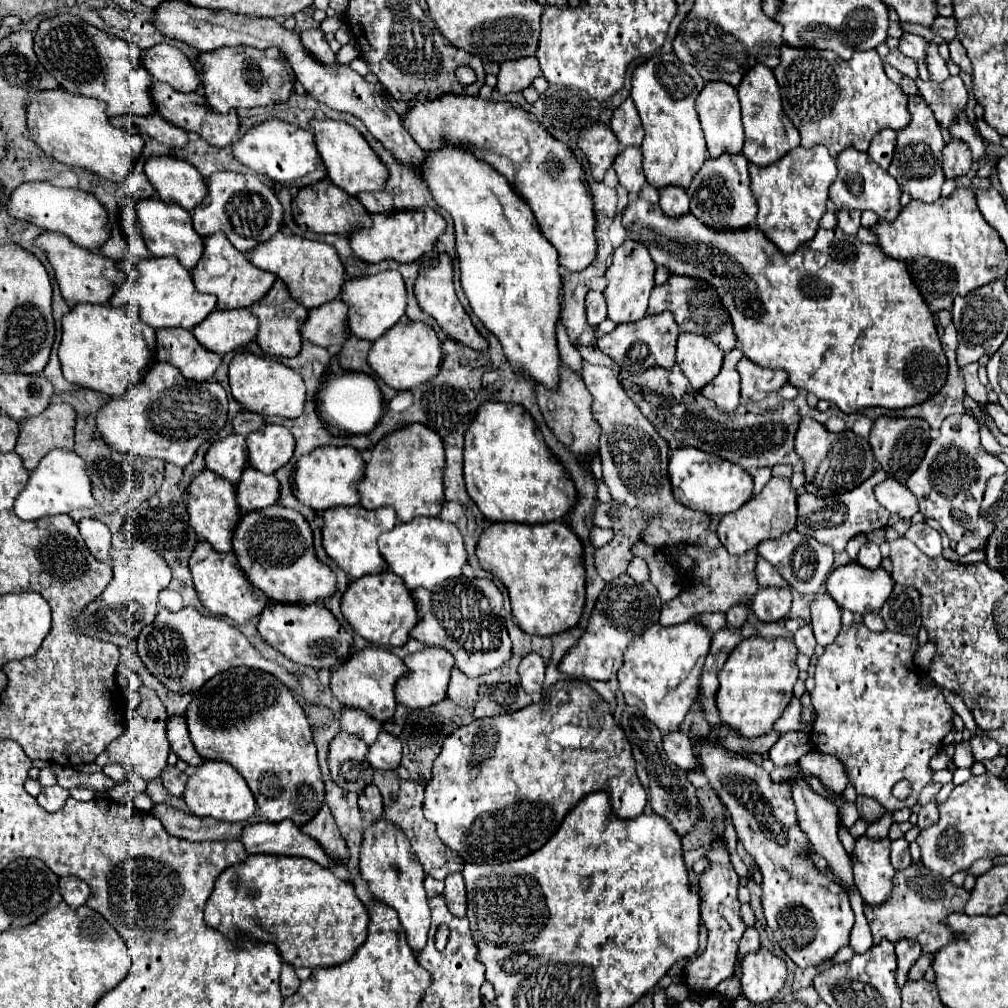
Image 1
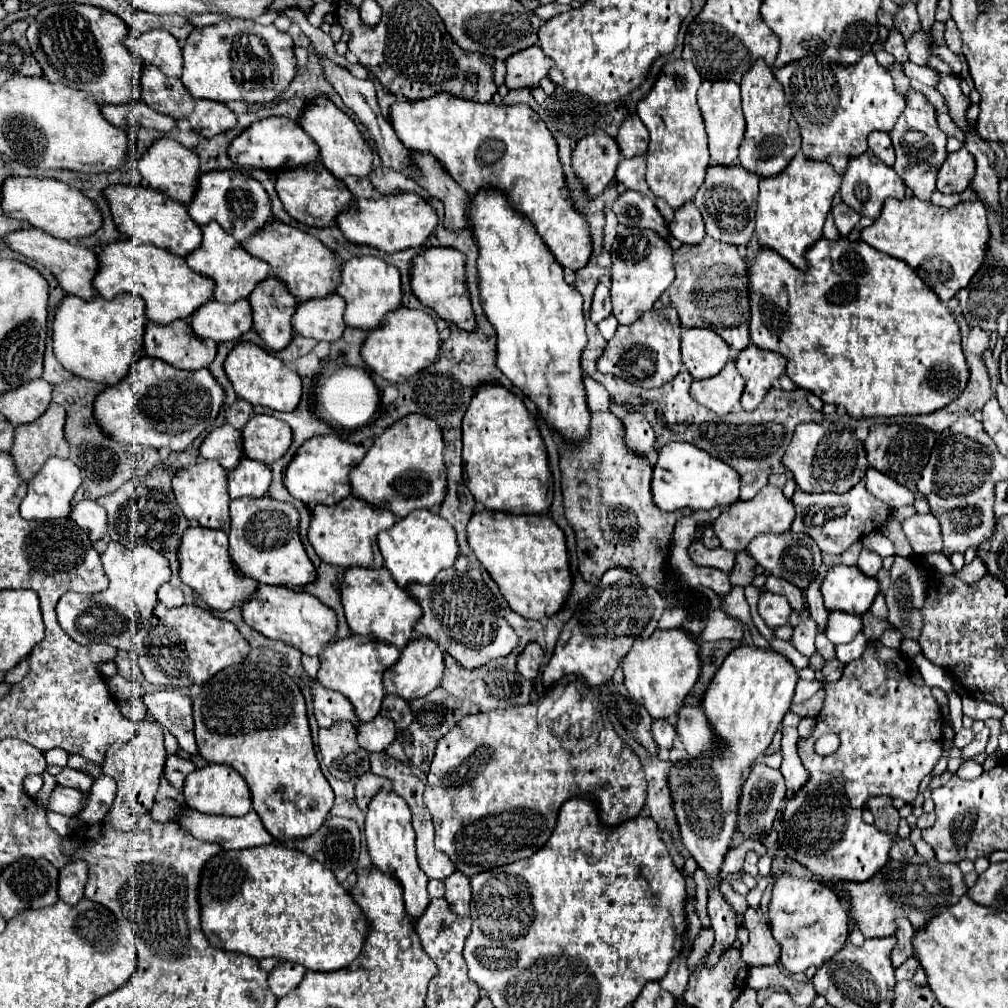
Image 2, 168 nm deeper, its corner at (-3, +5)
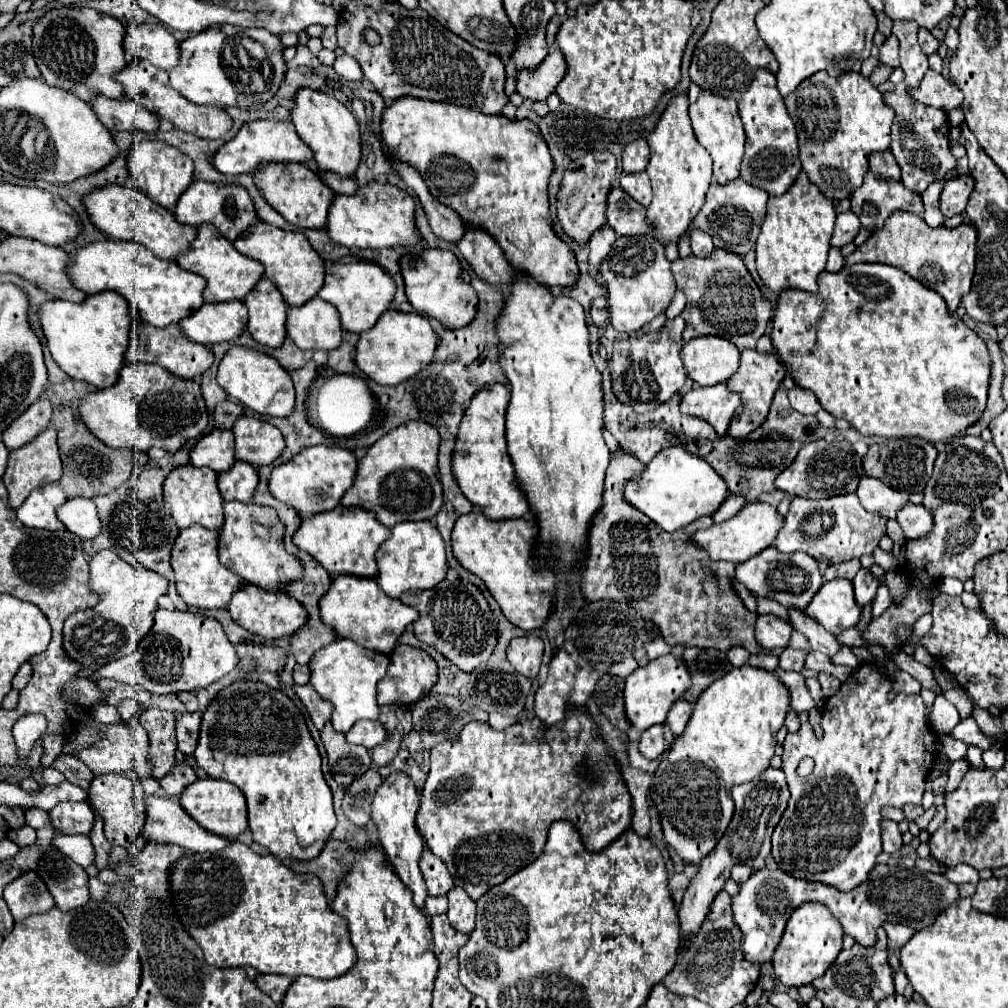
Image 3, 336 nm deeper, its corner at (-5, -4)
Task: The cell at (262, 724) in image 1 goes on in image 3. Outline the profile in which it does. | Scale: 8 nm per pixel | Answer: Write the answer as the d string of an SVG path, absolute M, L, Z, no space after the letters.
M240 681L220 691L202 715L202 729L194 757L198 767L202 767L212 779L234 783L244 793L248 803L248 827L258 845L268 849L280 861L310 861L320 855L336 827L332 791L322 775L320 753L306 721L282 691L252 681Z

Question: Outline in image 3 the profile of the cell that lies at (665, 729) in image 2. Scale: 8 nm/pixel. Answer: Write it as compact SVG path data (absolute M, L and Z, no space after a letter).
M654 725L654 727L646 729L640 737L638 749L646 759L658 759L666 749L666 743L664 743L664 737L662 737L662 727Z

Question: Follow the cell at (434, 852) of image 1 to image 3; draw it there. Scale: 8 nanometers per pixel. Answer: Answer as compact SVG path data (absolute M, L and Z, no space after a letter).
M424 847L422 859L420 859L420 871L426 879L428 895L446 895L454 885L448 869L444 867L444 861L438 859L436 855L432 855L428 851L428 847Z

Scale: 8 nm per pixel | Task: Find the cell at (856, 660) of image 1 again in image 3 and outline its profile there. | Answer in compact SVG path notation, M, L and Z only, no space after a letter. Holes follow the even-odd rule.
M870 663L858 667L840 691L826 701L820 729L822 737L816 737L814 729L806 723L798 733L788 733L784 739L782 771L786 773L790 803L772 835L772 857L778 869L792 877L820 881L840 891L858 887L876 865L876 857L882 851L882 807L901 809L904 805L921 805L926 775L938 753L938 739L926 723L926 707L920 695L896 693L890 701L892 681L886 673ZM812 757L816 767L812 775L800 777L796 767L800 759Z

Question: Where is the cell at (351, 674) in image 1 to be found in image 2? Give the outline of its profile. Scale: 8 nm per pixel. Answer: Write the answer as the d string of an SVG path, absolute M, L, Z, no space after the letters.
M362 636L334 640L320 654L322 666L318 670L316 680L326 688L344 694L352 702L358 718L362 722L370 722L372 718L378 716L382 700L386 696L382 676L390 666L394 666L398 658L400 658L400 652L394 646L390 646L388 642L376 642L372 638L362 638Z

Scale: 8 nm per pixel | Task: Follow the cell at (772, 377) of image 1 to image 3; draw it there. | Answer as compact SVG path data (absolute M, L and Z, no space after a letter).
M748 349L748 351L742 351L742 357L740 357L740 367L736 371L736 375L732 375L732 379L728 379L728 389L732 393L738 393L740 399L742 399L742 405L736 409L732 421L730 421L730 427L728 427L728 435L732 437L746 437L748 433L752 433L754 429L758 429L768 411L770 411L770 403L772 403L772 397L780 385L780 381L784 379L786 371L782 367L782 363L778 361L776 355L768 355L768 353L758 353L756 349Z

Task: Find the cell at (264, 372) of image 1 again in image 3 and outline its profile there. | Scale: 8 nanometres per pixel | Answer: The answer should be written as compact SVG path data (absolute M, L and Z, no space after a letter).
M242 345L230 347L220 361L218 383L232 399L240 401L254 413L270 417L288 417L294 411L294 385L288 371L274 357L262 351L248 349Z

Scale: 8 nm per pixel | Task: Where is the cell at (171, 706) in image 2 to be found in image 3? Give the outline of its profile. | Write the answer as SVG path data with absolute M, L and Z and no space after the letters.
M184 713L176 717L176 739L178 749L184 755L192 755L198 743L198 731L200 731L200 713Z

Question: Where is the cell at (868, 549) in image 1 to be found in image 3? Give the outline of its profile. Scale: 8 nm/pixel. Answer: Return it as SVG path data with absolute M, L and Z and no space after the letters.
M860 569L858 575L854 577L852 585L854 585L854 599L856 599L856 603L860 603L860 607L872 603L876 589L878 589L878 579L872 577L868 573L868 569Z

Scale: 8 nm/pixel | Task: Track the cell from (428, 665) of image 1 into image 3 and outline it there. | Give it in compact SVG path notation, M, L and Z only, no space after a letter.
M398 643L394 647L394 651L390 653L388 671L386 671L384 679L380 679L380 683L378 683L378 705L388 705L388 703L412 705L418 699L422 699L424 695L428 695L428 691L432 689L436 679L438 679L438 665L426 651Z

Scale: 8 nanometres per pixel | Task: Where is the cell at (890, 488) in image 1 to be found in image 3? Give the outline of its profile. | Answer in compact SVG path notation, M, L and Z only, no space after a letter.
M866 475L860 477L860 485L856 489L856 495L866 511L884 515L888 519L894 519L896 511L904 503L908 503L908 493L894 491L888 485L880 483L880 479L866 477Z

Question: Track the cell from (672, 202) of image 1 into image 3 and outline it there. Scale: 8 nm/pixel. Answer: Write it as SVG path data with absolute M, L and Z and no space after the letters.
M692 229L692 235L690 235L690 245L692 245L692 253L696 257L708 257L714 249L712 245L712 237L700 229Z

